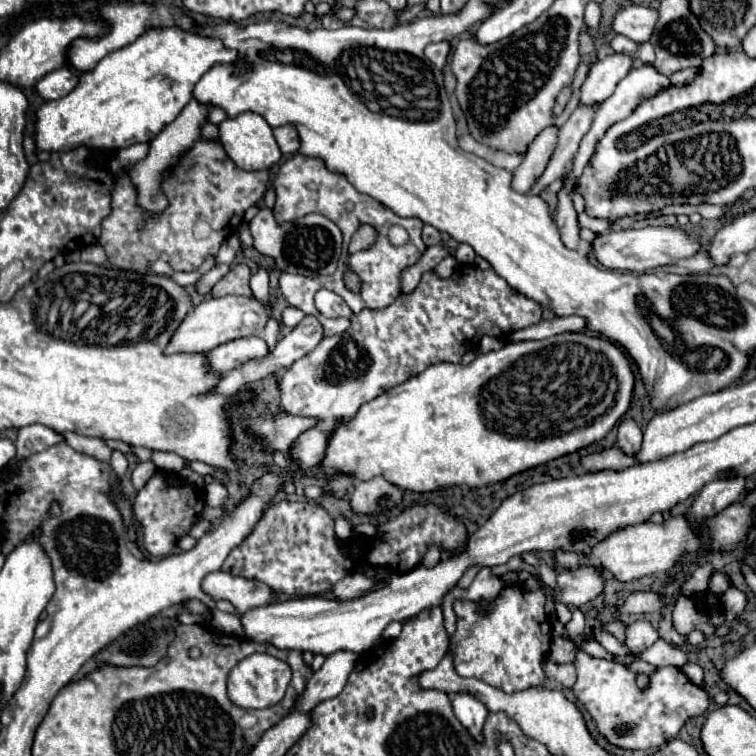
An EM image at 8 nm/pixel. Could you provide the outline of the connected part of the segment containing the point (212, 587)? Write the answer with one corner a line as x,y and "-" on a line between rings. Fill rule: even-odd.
228,572
206,574
202,580
202,590
212,600
232,602
238,614
244,614
250,608
258,608
274,602
274,592
266,584
232,576

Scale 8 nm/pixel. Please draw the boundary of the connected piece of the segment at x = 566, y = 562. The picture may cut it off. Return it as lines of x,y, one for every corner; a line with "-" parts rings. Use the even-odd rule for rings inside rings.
554,550
554,568
556,570
570,570
570,568
578,568
578,554
576,552
562,552
562,550

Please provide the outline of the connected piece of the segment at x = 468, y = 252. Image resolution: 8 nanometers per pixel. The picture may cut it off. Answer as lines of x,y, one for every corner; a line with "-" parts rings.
460,244
460,246
458,246
458,250
454,252
454,256
456,256
456,260
458,260
458,262
462,262
462,264
472,264
472,262
474,262
474,258
476,258
474,250
472,250
468,244

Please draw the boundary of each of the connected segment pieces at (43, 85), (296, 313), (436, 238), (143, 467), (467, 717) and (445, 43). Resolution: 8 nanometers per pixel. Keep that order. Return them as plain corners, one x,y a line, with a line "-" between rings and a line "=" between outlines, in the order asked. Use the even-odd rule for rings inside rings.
62,66
58,70
52,70
48,72
38,84
36,84
36,90
40,92
40,96
44,100
56,100
56,98
62,98
66,94
70,94
76,84
78,84
80,76
74,74
70,68
=
286,308
284,310
284,314
282,314
282,322
286,324
286,326
290,326
290,324
298,324
302,318
304,318
306,314
302,312
302,310
298,310
298,308
=
424,226
422,228
422,240
426,246
436,246
436,244
440,244
440,232
432,226
=
151,460
140,462
132,472
132,486
134,490
142,490
146,482
156,474
156,466
=
456,694
454,696
454,714
462,722
462,726
470,732
470,736
478,742
484,740
482,736
482,726
486,722
488,710
482,702
478,702
470,694
=
442,40
442,42
434,42
434,44
428,44
424,48
424,54
426,58
436,66
436,68
444,68
446,60
448,60
448,54
450,54
450,40

